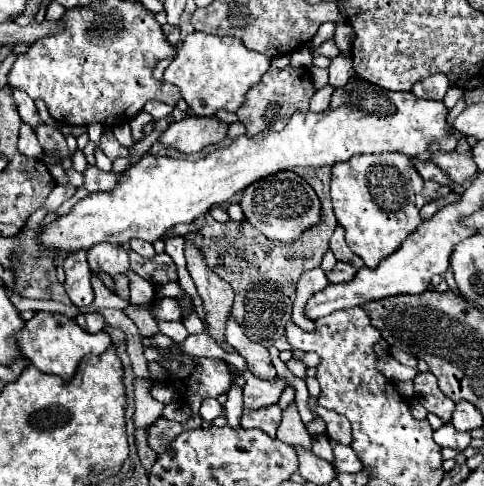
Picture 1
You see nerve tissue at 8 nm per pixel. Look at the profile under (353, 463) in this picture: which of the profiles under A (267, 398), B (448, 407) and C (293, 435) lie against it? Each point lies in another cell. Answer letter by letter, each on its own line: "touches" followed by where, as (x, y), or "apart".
A: apart
B: apart
C: apart

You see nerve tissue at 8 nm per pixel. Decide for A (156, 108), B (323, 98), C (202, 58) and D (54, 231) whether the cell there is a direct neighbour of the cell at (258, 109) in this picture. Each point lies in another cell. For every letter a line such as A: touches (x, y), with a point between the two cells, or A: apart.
A: apart
B: touches (310, 99)
C: touches (251, 87)
D: touches (280, 126)

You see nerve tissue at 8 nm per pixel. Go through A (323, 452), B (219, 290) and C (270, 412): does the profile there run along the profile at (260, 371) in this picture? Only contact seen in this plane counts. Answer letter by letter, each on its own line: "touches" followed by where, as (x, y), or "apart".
A: apart
B: touches (225, 327)
C: apart

